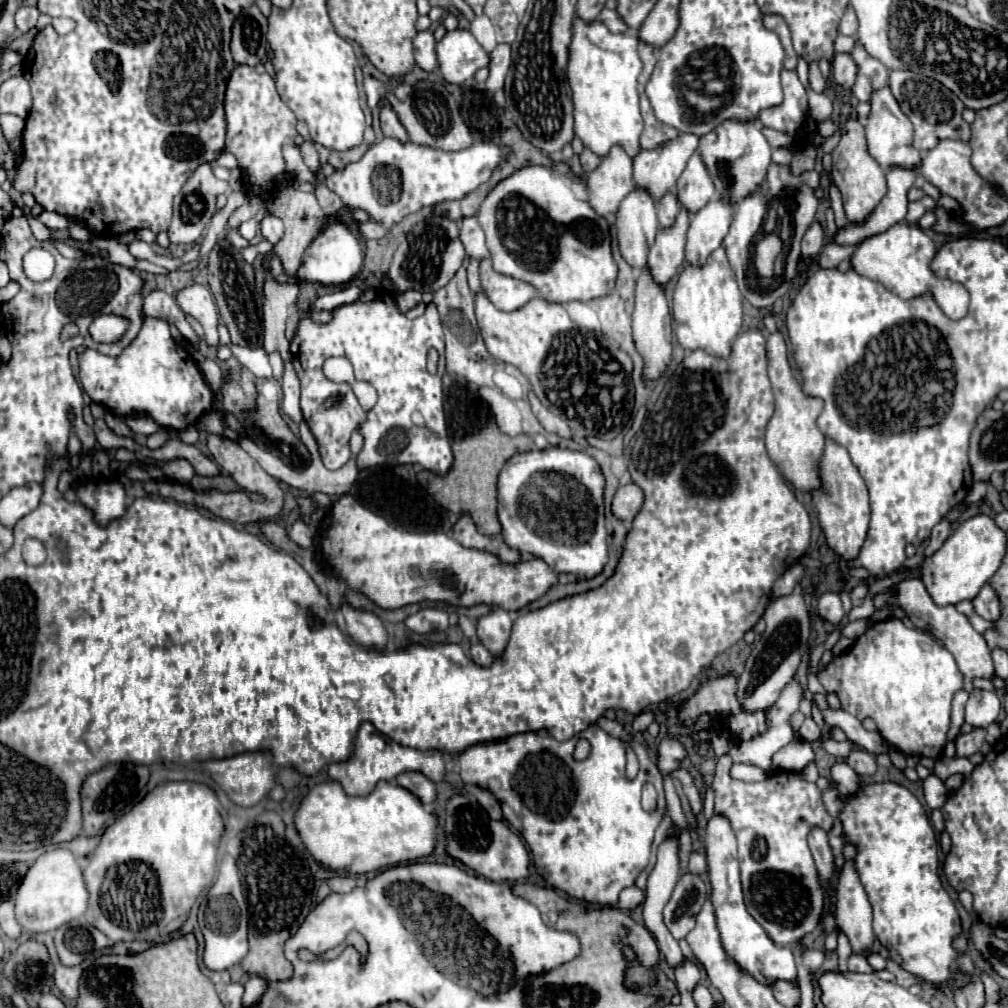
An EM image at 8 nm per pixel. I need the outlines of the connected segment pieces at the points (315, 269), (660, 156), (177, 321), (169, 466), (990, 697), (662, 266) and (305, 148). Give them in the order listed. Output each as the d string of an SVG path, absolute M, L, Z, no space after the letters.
M336 222L326 226L308 246L302 266L298 270L298 280L320 282L324 286L344 284L344 282L350 282L362 270L362 260L364 260L364 250L358 242L358 236L346 224Z
M680 134L676 140L666 142L654 150L640 150L634 158L636 188L646 190L656 202L662 196L674 192L676 180L696 148L698 136Z
M152 290L152 292L144 294L142 296L142 314L144 316L154 316L154 318L168 320L168 324L176 326L184 338L188 338L194 346L198 344L198 336L194 334L192 326L186 322L184 312L176 306L174 296L170 296L168 292Z
M172 460L172 462L166 462L164 472L166 472L168 478L174 478L178 482L190 482L192 476L194 476L194 468L190 466L188 460Z
M974 690L966 702L966 722L972 726L990 726L1000 716L1000 700L994 692Z
M680 210L676 222L668 230L658 230L656 242L648 254L648 272L658 286L666 286L684 266L684 238L688 230L688 212Z
M304 142L304 144L300 146L300 152L302 152L302 158L304 158L306 166L310 166L314 172L318 172L318 170L320 170L320 164L318 164L318 152L316 152L314 144Z

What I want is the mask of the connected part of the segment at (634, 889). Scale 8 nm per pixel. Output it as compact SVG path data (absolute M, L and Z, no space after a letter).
M630 886L630 888L624 888L620 892L618 908L620 910L630 910L630 908L636 908L638 904L642 904L642 902L644 902L644 892L638 886Z

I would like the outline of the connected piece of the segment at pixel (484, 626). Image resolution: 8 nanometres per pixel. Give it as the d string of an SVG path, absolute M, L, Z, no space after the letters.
M494 608L490 614L478 620L478 638L480 644L490 650L492 656L500 656L508 644L512 630L512 618L506 610Z

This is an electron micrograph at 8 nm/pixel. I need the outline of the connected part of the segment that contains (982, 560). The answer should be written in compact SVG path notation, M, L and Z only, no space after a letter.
M978 514L958 524L958 528L944 542L944 546L936 554L924 558L920 566L920 576L928 594L932 594L932 600L938 606L972 600L980 592L980 586L984 586L988 578L992 578L992 574L998 570L1004 554L1006 534L994 524L992 518Z

